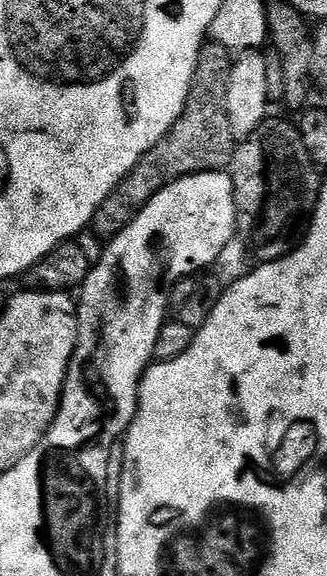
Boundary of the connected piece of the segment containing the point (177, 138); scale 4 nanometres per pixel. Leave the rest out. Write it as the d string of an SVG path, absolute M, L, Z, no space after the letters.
M215 42L205 43L194 70L190 94L178 122L128 172L128 176L102 202L90 225L101 240L107 242L126 230L130 222L170 182L199 172L223 172L231 169L238 143L226 110L226 90L230 90L230 74L234 63L233 53Z

